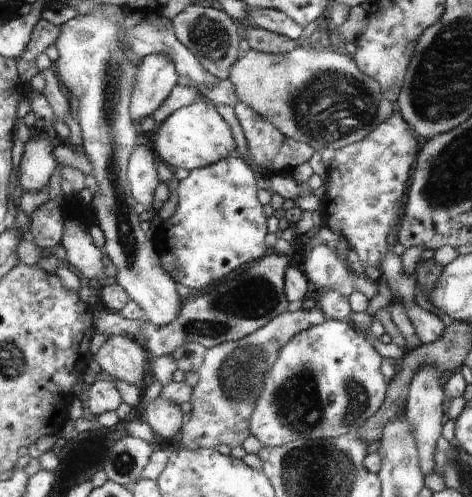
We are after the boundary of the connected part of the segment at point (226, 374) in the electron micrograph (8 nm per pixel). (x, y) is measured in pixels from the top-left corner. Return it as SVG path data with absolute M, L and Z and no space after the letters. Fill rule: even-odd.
M318 306L310 310L287 310L249 336L207 349L205 362L197 371L199 382L191 391L191 418L183 423L175 443L189 449L214 449L222 444L231 448L242 446L250 435L249 416L253 414L255 402L263 390L267 375L277 362L279 351L299 332L323 324L326 319Z

